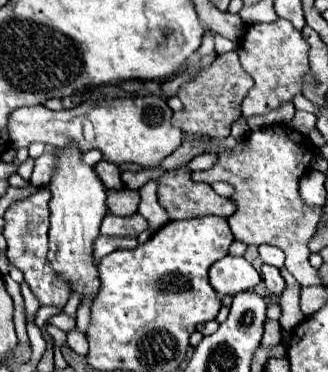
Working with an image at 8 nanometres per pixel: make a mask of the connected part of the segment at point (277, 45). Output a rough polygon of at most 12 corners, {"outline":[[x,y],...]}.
{"outline":[[288,20],[248,26],[238,56],[254,78],[242,114],[302,92],[308,42]]}

